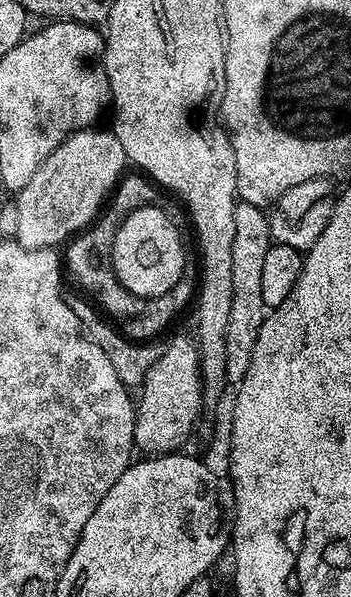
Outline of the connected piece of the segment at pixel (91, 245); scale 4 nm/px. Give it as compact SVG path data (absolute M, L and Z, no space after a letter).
M123 176L118 181L101 216L90 222L77 235L69 238L68 244L65 246L67 249L66 257L64 253L64 269L69 276L70 273L74 276L75 283L83 289L79 290L107 318L113 319L115 322L122 321L122 325L120 324L121 332L125 333L131 341L150 343L158 339L154 337L160 336L173 323L174 316L186 304L188 304L187 306L191 304L196 293L196 277L195 274L193 277L193 272L190 271L183 273L182 278L176 283L176 287L172 287L167 293L159 297L141 297L132 291L128 291L120 283L120 279L114 274L114 258L112 256L114 252L114 236L118 226L126 218L128 206L131 203L150 203L155 200L155 186L145 176L128 176Z

